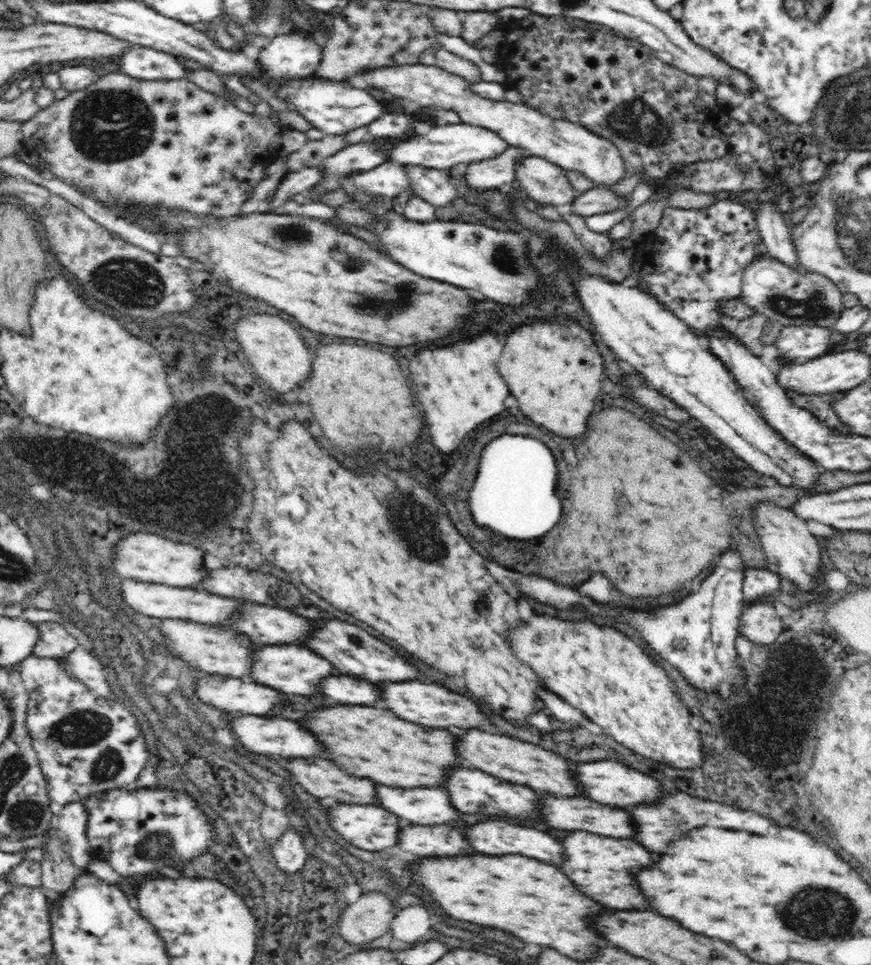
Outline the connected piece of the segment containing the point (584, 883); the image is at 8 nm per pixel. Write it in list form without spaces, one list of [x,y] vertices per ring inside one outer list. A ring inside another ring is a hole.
[[[564,832],[560,838],[564,846],[566,860],[560,864],[560,870],[574,882],[574,886],[584,892],[588,898],[616,910],[648,910],[648,900],[642,896],[634,882],[634,874],[638,868],[650,866],[650,854],[632,840],[614,840],[608,836],[598,836],[590,832]]]

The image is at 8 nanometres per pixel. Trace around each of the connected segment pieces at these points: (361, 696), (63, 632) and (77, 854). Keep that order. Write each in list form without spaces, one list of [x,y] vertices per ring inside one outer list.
[[[328,676],[320,682],[320,692],[338,704],[366,704],[374,706],[380,700],[380,690],[364,680],[354,680],[350,676]]]
[[[39,622],[37,624],[40,639],[34,645],[32,655],[40,658],[59,659],[69,655],[79,644],[74,636],[60,623],[56,622]]]
[[[69,802],[64,805],[59,830],[66,840],[72,861],[80,867],[82,873],[90,873],[87,866],[93,854],[93,846],[86,837],[86,824],[88,811],[83,803]]]

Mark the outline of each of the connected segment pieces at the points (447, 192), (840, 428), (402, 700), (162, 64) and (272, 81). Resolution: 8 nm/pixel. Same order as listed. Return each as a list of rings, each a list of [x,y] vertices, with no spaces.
[[[403,166],[413,193],[433,204],[438,210],[450,205],[458,196],[447,170]]]
[[[786,390],[786,393],[788,393],[788,397],[792,399],[794,405],[798,405],[803,410],[808,410],[812,415],[818,417],[820,421],[826,423],[828,427],[836,429],[842,435],[851,435],[854,433],[847,424],[840,422],[838,415],[832,409],[831,404],[840,398],[840,394],[798,395],[792,394],[789,390]]]
[[[408,680],[408,682],[390,682],[382,686],[382,700],[384,704],[402,720],[416,722],[422,726],[432,726],[432,728],[482,728],[486,724],[492,724],[480,710],[478,706],[460,696],[454,694],[442,686],[420,682],[420,680]]]
[[[142,45],[130,46],[119,57],[119,72],[137,79],[187,79],[190,72],[176,56]]]
[[[296,29],[290,33],[272,37],[272,41],[260,49],[257,62],[261,68],[261,82],[276,88],[288,80],[310,77],[322,58],[323,47],[319,46],[307,32]]]

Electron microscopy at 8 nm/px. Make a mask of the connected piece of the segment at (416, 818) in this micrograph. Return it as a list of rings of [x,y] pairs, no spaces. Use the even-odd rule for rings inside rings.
[[[376,786],[380,806],[414,824],[448,824],[460,820],[442,788],[390,788]]]

